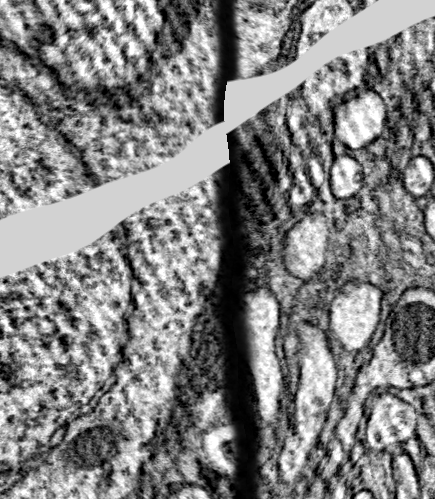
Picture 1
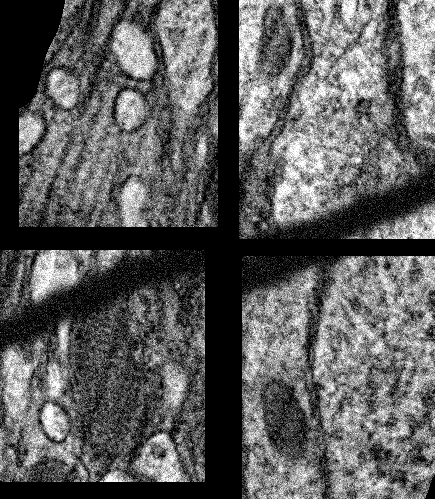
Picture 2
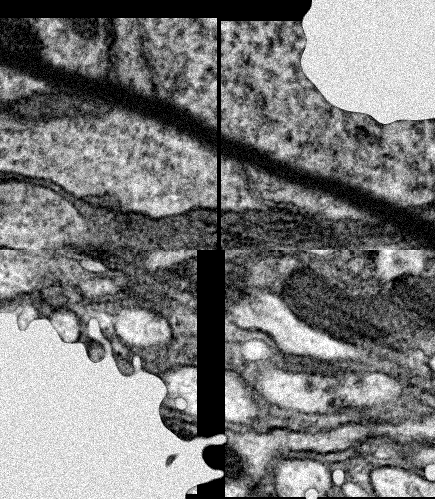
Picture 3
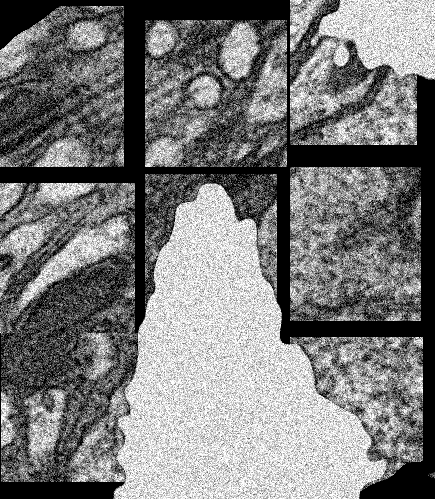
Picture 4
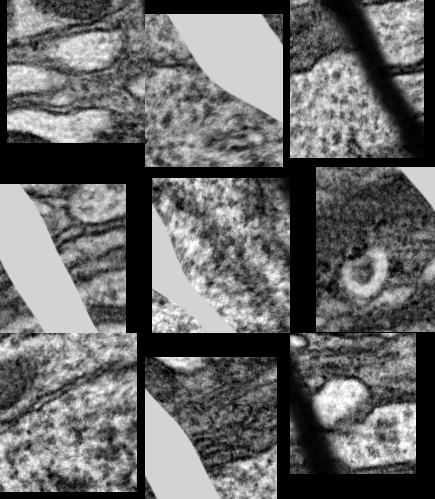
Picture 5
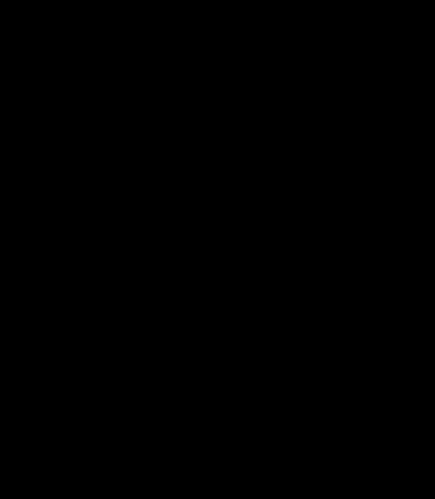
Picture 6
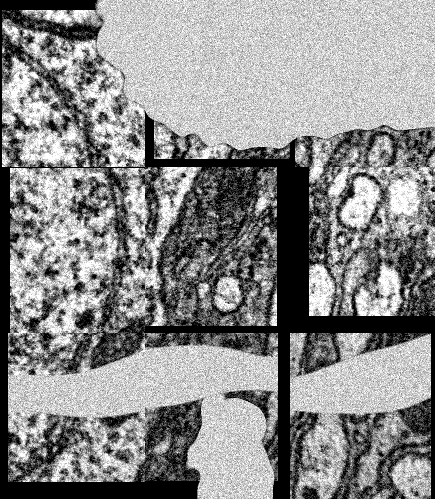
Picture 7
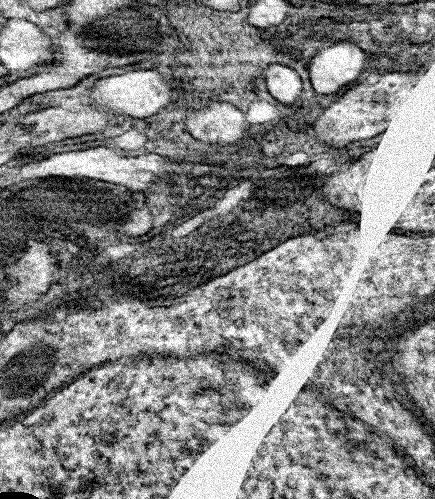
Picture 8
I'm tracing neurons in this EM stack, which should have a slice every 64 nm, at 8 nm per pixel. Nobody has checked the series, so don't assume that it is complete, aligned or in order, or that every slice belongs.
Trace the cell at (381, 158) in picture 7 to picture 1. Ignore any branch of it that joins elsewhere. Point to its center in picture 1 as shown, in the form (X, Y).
(346, 175)

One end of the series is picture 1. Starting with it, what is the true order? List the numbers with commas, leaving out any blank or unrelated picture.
1, 5, 3, 8, 4, 2, 7

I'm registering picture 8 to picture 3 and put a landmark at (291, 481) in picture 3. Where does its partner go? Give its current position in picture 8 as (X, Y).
(36, 44)

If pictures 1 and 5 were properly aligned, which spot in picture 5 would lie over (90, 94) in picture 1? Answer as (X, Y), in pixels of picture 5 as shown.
(257, 222)

